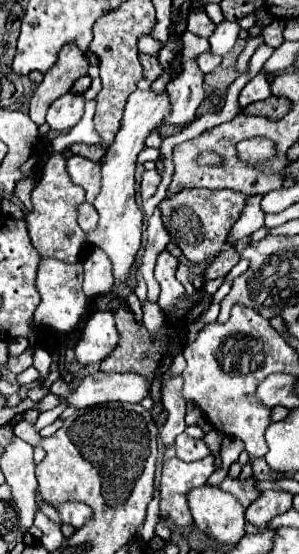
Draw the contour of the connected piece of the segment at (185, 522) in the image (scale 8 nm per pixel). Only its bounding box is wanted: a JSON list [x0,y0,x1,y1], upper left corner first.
[160,456,214,526]

